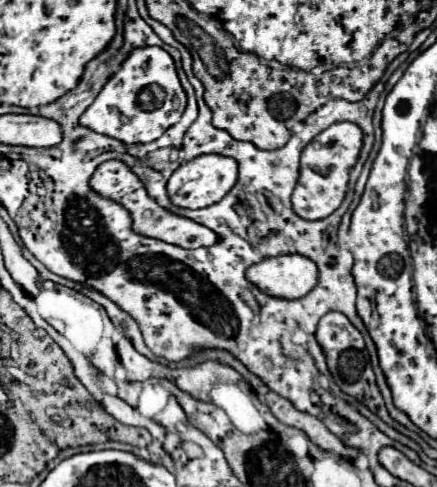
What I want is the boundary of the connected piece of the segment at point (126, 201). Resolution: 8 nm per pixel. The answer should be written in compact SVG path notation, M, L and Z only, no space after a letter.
M109 160L109 162L103 162L91 176L89 180L89 186L103 198L109 198L109 200L115 200L119 202L123 208L127 208L127 212L131 214L131 220L133 220L133 230L135 234L139 236L147 236L147 238L155 238L155 240L163 240L167 244L175 244L175 246L181 246L181 248L187 248L187 250L193 250L193 248L201 248L201 246L211 246L215 244L217 236L215 232L211 232L209 228L189 220L189 218L181 218L181 216L175 216L167 210L163 210L153 198L149 198L145 186L141 184L141 180L119 160Z

